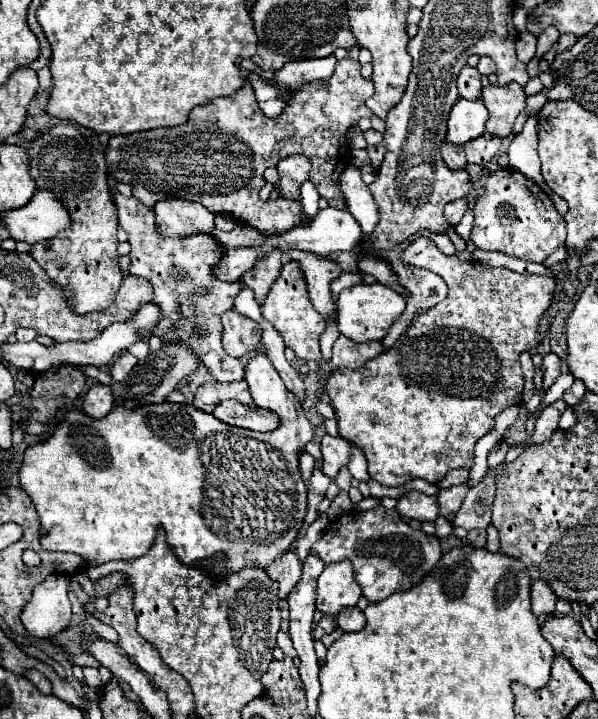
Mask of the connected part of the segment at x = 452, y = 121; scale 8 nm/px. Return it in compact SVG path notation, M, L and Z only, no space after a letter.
M460 99L450 111L446 141L452 145L464 145L470 139L480 137L484 133L486 119L488 119L488 111L482 99L478 101Z

